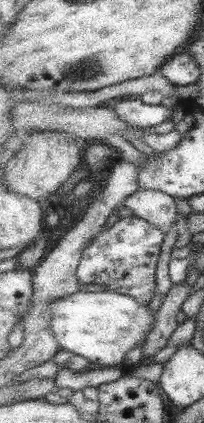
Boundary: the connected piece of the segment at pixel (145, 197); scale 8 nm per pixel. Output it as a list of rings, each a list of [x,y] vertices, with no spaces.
[[[140,189],[126,201],[126,207],[131,209],[136,217],[148,220],[165,233],[174,225],[177,228],[180,214],[177,200],[163,190]]]

